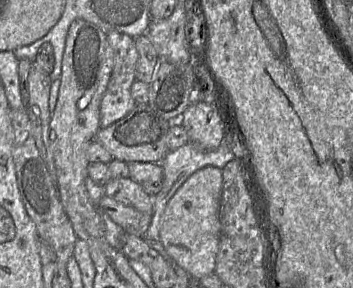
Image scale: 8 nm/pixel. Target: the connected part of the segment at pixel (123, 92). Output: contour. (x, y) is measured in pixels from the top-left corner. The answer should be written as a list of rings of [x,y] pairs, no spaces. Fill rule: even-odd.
[[[117,31],[108,32],[107,37],[114,52],[114,66],[101,101],[101,128],[120,120],[137,105],[131,96],[139,59],[135,39]]]

